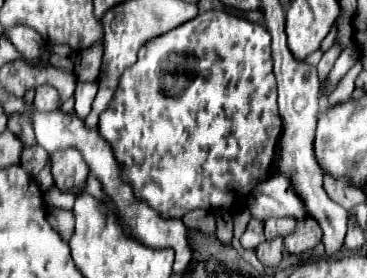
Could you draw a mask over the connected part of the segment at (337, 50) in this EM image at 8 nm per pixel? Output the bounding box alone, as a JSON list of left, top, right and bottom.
[317,42,342,81]

